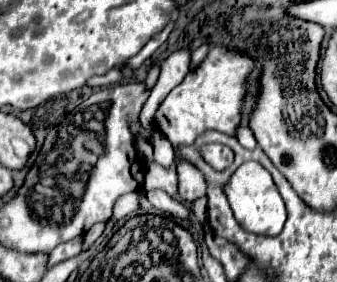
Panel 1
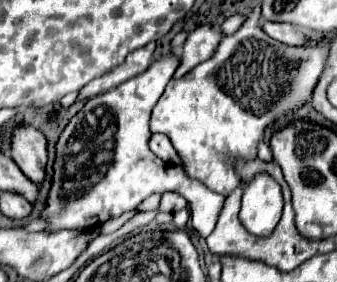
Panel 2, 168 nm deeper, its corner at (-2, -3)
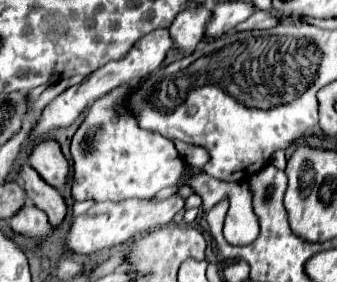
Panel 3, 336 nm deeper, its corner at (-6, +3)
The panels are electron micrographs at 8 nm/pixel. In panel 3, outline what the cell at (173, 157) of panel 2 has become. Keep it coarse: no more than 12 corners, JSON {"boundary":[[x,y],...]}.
{"boundary":[[180,140],[174,146],[180,156],[194,168],[208,162],[208,152]]}

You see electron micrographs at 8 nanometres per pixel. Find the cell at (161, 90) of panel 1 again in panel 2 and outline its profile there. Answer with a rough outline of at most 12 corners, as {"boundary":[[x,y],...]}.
{"boundary":[[212,24],[198,26],[186,38],[174,78],[208,60],[222,40]]}

